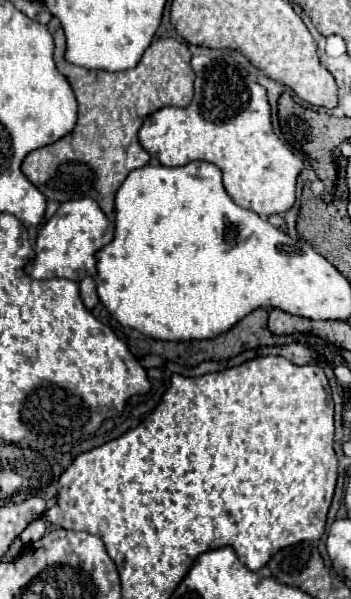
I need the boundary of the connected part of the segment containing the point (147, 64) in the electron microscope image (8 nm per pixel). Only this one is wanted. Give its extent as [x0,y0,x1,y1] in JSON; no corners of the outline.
[21,18,195,216]

